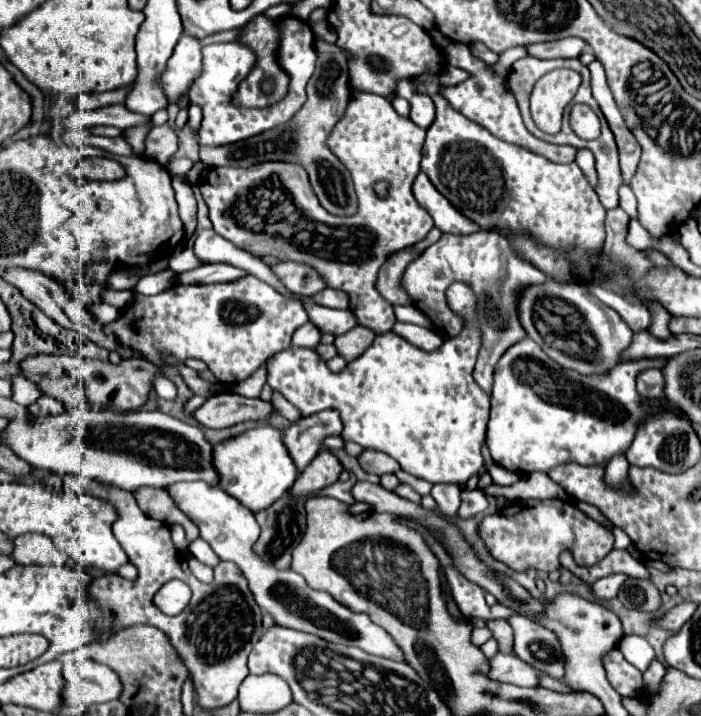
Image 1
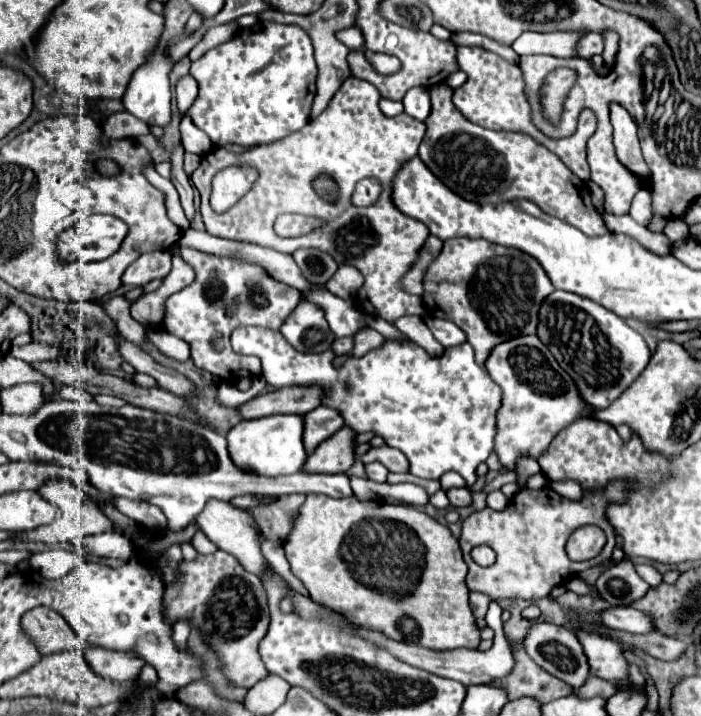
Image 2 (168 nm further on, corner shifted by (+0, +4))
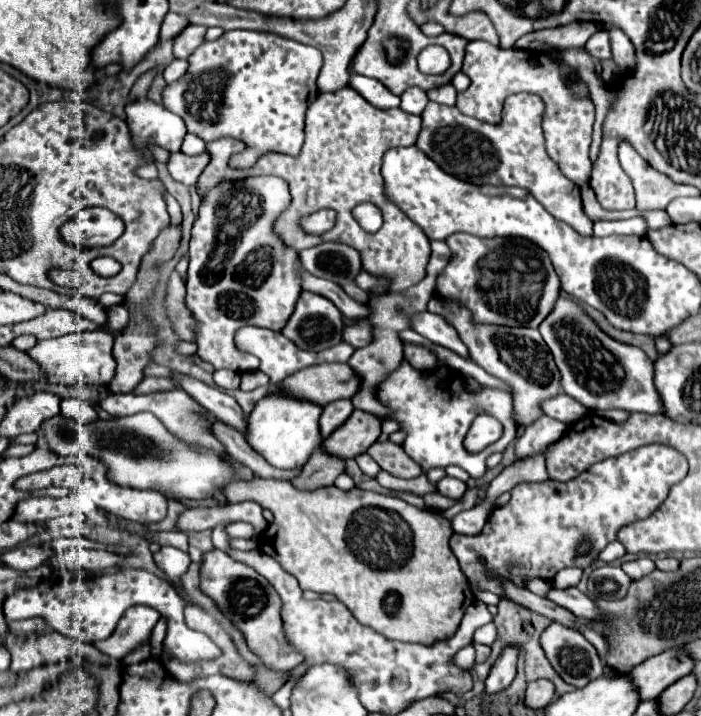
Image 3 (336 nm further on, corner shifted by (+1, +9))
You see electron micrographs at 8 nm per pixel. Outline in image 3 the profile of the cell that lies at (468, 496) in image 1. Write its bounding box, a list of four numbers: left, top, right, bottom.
[436,476,466,500]

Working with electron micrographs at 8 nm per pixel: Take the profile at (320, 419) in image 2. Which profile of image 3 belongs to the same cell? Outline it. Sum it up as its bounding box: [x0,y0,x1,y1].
[320,400,354,438]

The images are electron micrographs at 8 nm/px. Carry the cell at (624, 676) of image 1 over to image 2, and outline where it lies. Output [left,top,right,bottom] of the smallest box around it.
[575,629,632,691]

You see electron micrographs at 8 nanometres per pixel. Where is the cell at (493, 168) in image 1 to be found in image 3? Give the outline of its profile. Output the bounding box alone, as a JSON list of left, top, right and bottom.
[416,94,592,234]

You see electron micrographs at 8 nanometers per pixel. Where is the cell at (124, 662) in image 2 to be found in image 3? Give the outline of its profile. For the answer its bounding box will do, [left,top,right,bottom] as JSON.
[94,606,160,660]

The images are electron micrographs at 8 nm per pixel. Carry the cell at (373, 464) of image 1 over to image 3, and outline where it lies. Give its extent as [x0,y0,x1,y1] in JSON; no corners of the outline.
[368,440,424,478]

